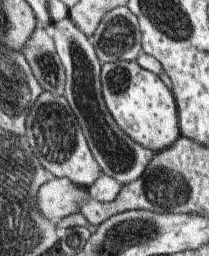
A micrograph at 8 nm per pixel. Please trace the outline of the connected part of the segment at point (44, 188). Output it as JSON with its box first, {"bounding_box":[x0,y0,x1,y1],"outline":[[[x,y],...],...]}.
{"bounding_box":[36,176,88,223],"outline":[[[49,176],[38,189],[36,205],[48,221],[57,223],[71,213],[78,213],[78,205],[88,199],[87,188],[74,185],[71,179]]]}

